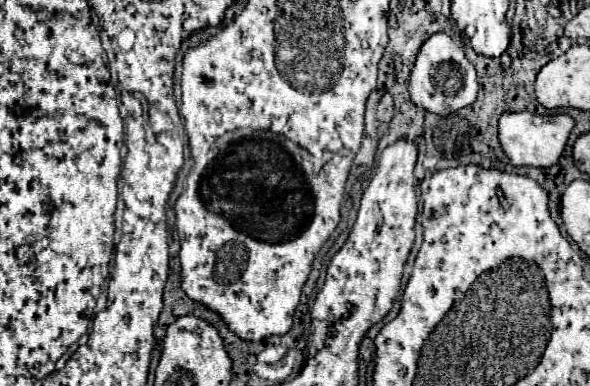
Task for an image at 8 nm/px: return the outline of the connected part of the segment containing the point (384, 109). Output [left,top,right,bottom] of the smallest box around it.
[377,94,393,122]

